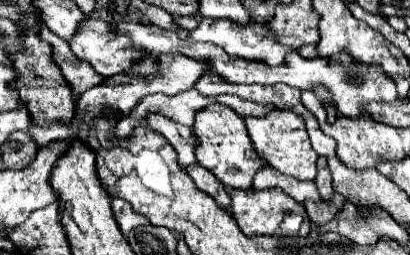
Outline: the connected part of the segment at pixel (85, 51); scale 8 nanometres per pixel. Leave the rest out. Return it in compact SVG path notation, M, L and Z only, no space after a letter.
M90 18L70 40L70 48L102 76L120 74L140 62L140 58L146 58L146 54L136 54L136 50L128 46L128 38L124 38L124 34L112 34L112 24Z

